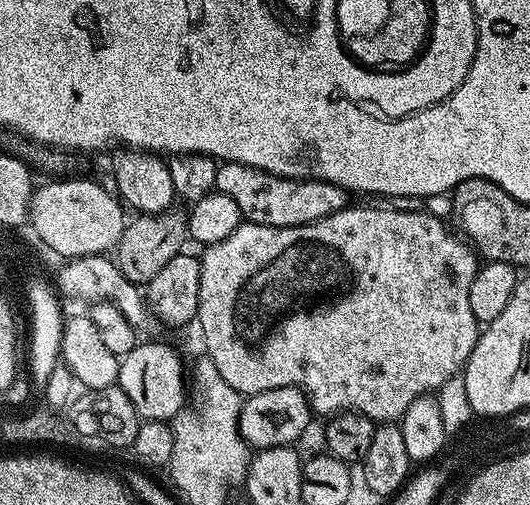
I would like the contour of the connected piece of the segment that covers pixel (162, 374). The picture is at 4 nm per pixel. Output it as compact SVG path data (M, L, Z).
M161 341L136 343L133 351L119 362L118 382L121 391L129 395L129 403L143 421L174 422L175 417L189 401L189 377L183 374L183 361L171 345Z

